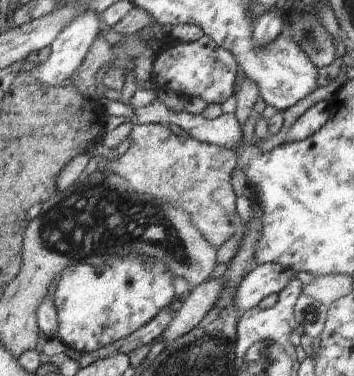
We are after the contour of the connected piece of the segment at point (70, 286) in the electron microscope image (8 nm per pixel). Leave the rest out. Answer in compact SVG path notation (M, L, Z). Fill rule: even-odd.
M111 257L102 261L99 266L88 263L74 264L61 271L60 279L56 283L54 293L54 307L59 321L58 337L72 349L81 352L93 352L101 347L123 340L125 337L138 331L143 325L152 321L160 310L174 301L173 278L175 275L167 265L156 257Z

